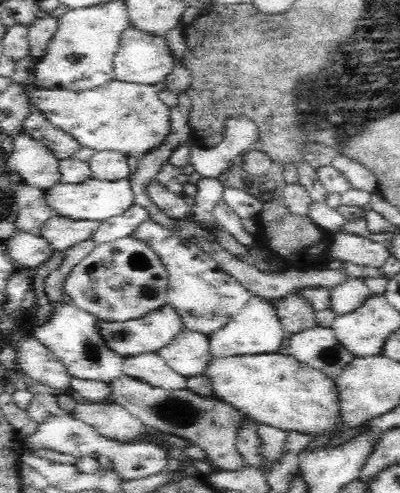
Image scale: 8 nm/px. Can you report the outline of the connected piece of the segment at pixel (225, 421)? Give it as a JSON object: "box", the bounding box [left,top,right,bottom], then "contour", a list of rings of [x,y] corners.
{"box":[111,376,244,472],"contour":[[[124,376],[111,385],[111,398],[122,405],[132,416],[146,425],[154,426],[168,435],[193,442],[206,452],[206,460],[216,469],[236,472],[244,466],[244,457],[236,449],[236,427],[241,419],[239,412],[226,402],[202,399],[190,390],[168,392],[152,389],[144,382]]]}

